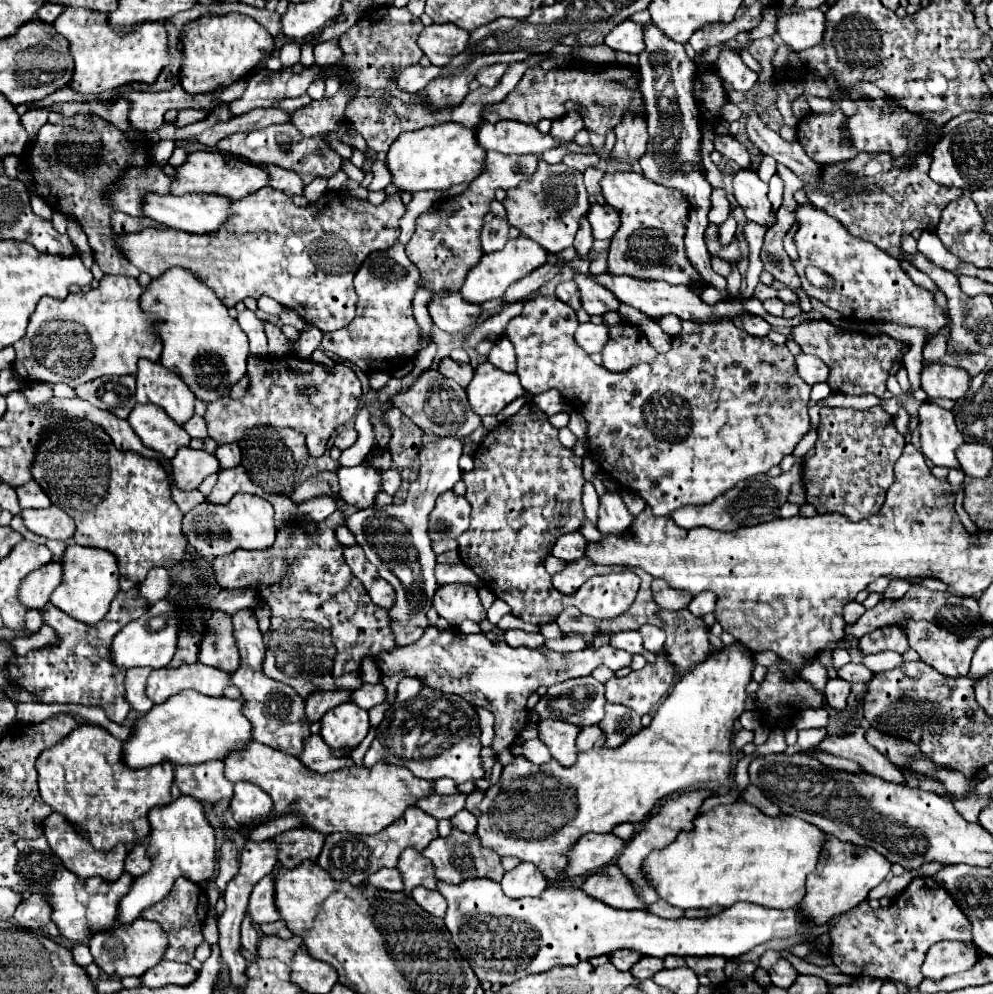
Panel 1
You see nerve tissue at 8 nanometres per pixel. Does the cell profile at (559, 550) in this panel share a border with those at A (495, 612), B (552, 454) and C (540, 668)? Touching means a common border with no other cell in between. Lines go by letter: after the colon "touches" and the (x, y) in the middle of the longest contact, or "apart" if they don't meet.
A: apart
B: touches (560, 536)
C: apart

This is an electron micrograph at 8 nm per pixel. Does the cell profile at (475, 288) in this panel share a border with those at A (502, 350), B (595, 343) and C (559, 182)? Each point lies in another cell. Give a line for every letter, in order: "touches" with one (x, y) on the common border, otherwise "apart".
A: apart
B: apart
C: touches (536, 243)

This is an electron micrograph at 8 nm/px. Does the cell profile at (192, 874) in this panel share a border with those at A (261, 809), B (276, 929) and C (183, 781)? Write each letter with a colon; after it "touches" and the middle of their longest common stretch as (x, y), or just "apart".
A: apart
B: apart
C: touches (192, 796)

